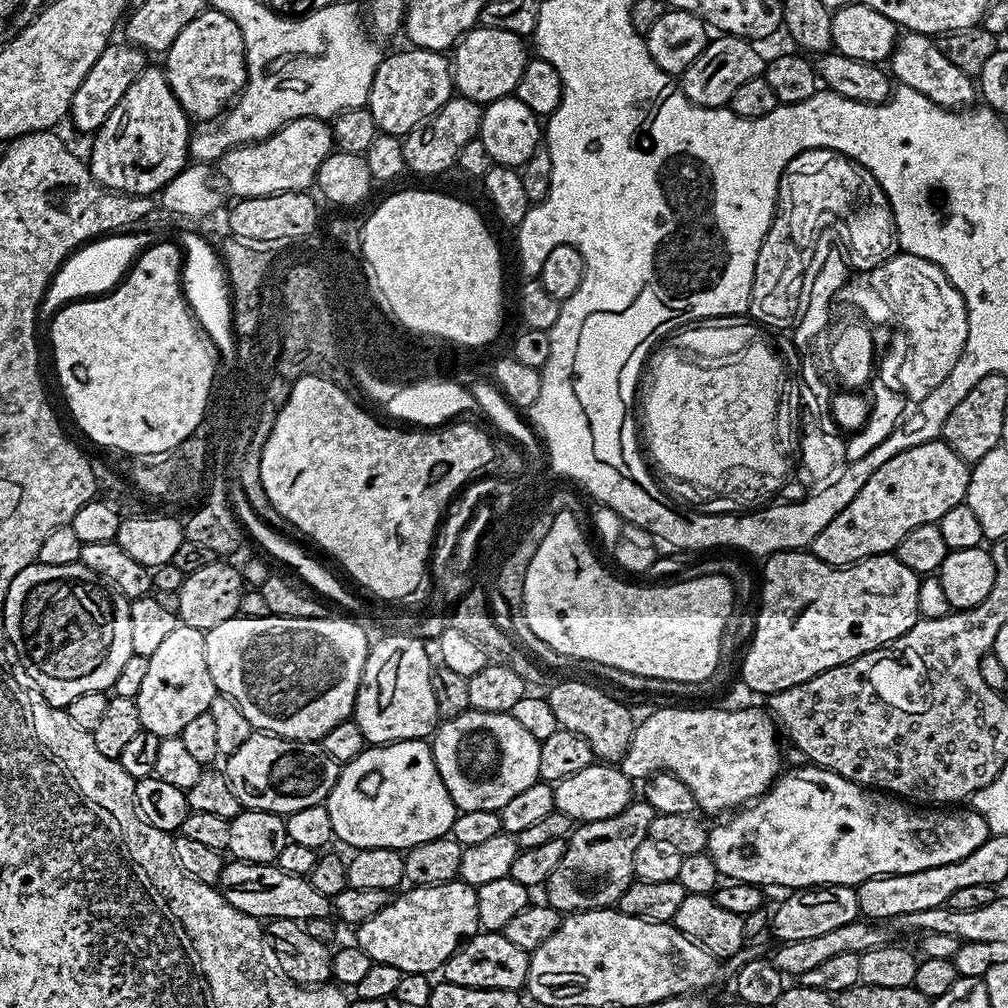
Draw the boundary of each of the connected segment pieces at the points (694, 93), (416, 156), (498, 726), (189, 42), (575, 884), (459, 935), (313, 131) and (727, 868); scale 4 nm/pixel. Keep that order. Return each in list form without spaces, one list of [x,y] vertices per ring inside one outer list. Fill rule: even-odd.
[[[717,35],[709,39],[708,45],[690,62],[688,69],[678,80],[678,87],[691,104],[703,108],[722,108],[734,98],[734,90],[750,82],[750,78],[763,76],[766,67],[766,56],[759,52],[757,45],[742,36]]]
[[[459,94],[453,95],[429,120],[414,126],[414,130],[403,137],[407,171],[417,172],[420,176],[436,176],[448,167],[453,167],[462,146],[479,137],[483,113],[483,107],[478,102]]]
[[[471,710],[444,720],[430,740],[438,774],[460,812],[499,812],[512,798],[540,780],[540,741],[533,738],[510,712]]]
[[[205,10],[200,16],[194,18],[174,38],[174,42],[168,48],[163,60],[162,71],[168,80],[174,98],[178,98],[182,110],[193,121],[200,120],[196,122],[215,121],[244,91],[244,83],[248,80],[248,63],[244,53],[242,30],[238,26],[238,22],[234,22],[231,14],[224,10],[221,10],[221,12]]]
[[[633,802],[610,818],[581,823],[567,837],[566,854],[550,874],[546,904],[561,914],[619,905],[622,894],[634,883],[634,850],[648,839],[648,827],[656,813],[647,802]]]
[[[457,878],[445,884],[412,886],[355,929],[355,947],[378,964],[398,966],[401,974],[443,969],[444,964],[469,938],[481,931],[476,888]]]
[[[307,116],[291,120],[282,130],[257,144],[244,144],[241,148],[231,148],[218,161],[218,176],[228,183],[228,188],[236,198],[258,198],[283,192],[308,192],[315,185],[318,166],[334,150],[332,125],[317,116]]]
[[[804,766],[808,768],[792,768],[776,777],[772,781],[772,787],[760,797],[759,800],[753,800],[751,804],[739,809],[735,814],[729,815],[725,824],[720,824],[717,828],[713,827],[708,833],[707,853],[711,856],[714,866],[718,866],[721,877],[727,878],[732,882],[741,884],[754,884],[765,886],[764,884],[777,884],[783,890],[799,890],[801,888],[811,888],[813,886],[831,886],[833,884],[851,884],[858,886],[863,880],[869,880],[875,876],[897,876],[898,874],[910,874],[918,870],[933,868],[939,864],[949,864],[958,862],[966,858],[978,846],[982,846],[988,840],[990,835],[988,823],[971,807],[964,806],[959,810],[937,810],[932,806],[913,806],[908,802],[901,802],[888,794],[873,794],[865,790],[859,784],[850,782],[838,774],[834,774],[825,768],[815,766]]]

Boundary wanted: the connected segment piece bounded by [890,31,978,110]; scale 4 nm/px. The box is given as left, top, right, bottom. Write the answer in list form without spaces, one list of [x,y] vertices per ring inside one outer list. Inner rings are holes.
[[[905,31],[896,41],[896,47],[892,49],[890,57],[891,75],[897,85],[918,90],[926,98],[930,98],[935,104],[949,110],[960,110],[972,99],[977,99],[978,88],[973,77],[962,74],[946,54],[942,54],[939,43],[933,37],[924,36],[921,32]]]

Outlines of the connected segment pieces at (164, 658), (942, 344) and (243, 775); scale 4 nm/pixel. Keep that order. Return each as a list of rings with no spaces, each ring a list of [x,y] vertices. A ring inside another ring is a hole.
[[[177,623],[176,629],[165,638],[158,646],[158,650],[154,650],[154,654],[148,657],[148,665],[146,666],[146,679],[142,681],[142,690],[138,690],[135,702],[138,706],[138,714],[140,715],[140,727],[145,732],[152,732],[158,737],[178,736],[182,730],[182,726],[187,726],[194,718],[198,718],[198,714],[207,712],[208,707],[212,704],[213,698],[217,696],[217,690],[214,682],[210,678],[210,666],[206,666],[206,638],[204,637],[205,629],[195,628],[194,626],[186,626],[185,624]]]
[[[905,252],[894,254],[886,263],[871,269],[871,286],[885,303],[891,305],[896,317],[912,336],[912,360],[904,364],[904,387],[920,399],[960,353],[966,335],[966,321],[971,319],[970,309],[960,292],[948,288],[950,280],[940,276],[928,259]]]
[[[257,731],[234,754],[227,757],[226,771],[230,786],[234,786],[234,794],[238,794],[241,805],[245,809],[253,808],[263,812],[279,812],[287,814],[294,810],[306,810],[306,806],[318,806],[325,803],[334,790],[334,782],[338,782],[341,765],[322,750],[322,746],[315,740],[288,740],[284,736],[274,736],[266,732]]]

